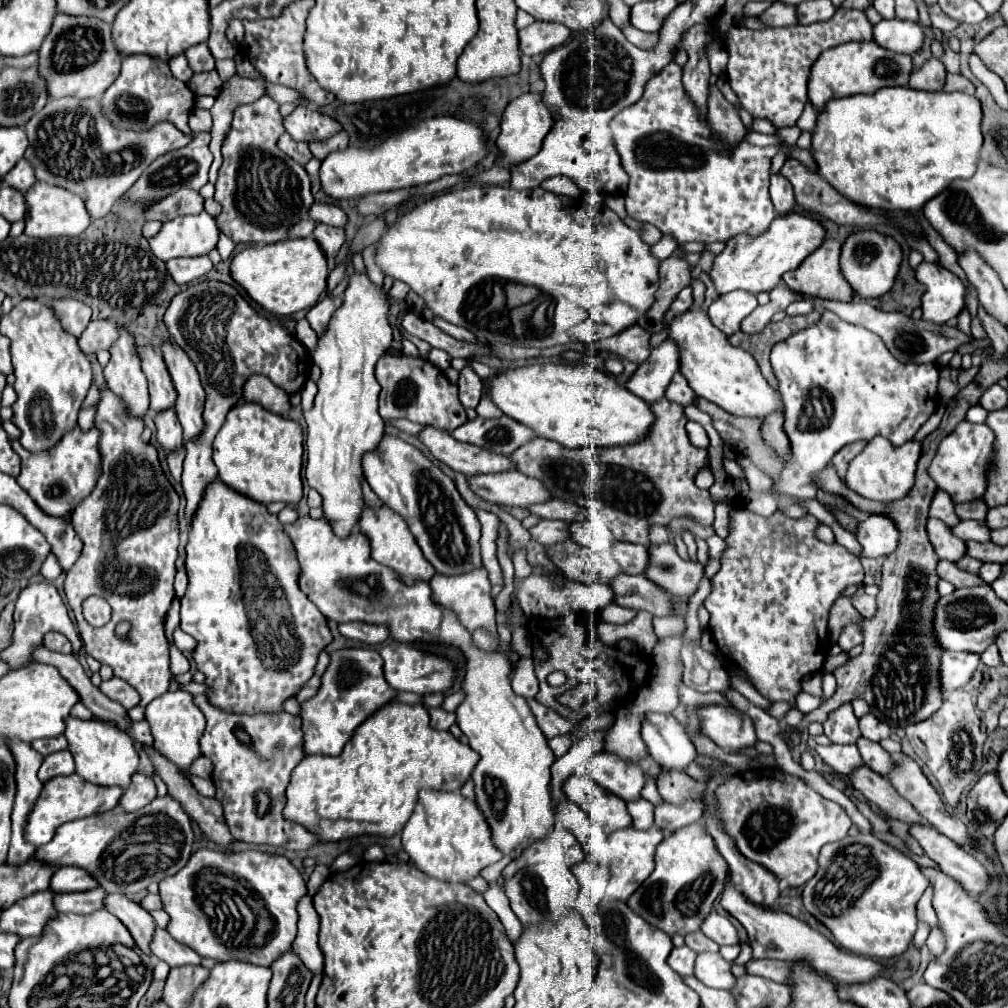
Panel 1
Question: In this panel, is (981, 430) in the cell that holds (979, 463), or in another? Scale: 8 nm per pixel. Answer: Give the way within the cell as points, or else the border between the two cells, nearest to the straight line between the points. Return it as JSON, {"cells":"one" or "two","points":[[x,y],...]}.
{"cells":"one","points":[[984,454]]}

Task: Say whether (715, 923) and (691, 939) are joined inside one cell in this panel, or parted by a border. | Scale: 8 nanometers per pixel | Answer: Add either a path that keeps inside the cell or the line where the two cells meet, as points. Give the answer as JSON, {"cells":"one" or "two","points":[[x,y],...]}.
{"cells":"two","points":[[699,931],[702,931],[706,936],[708,936],[708,938],[710,938],[710,940],[713,940],[714,942],[716,942],[716,944],[718,944]]}

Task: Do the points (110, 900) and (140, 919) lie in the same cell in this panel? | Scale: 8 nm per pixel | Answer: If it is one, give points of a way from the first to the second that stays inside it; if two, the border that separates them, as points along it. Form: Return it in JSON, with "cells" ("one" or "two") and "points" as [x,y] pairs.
{"cells":"one","points":[[125,907]]}

